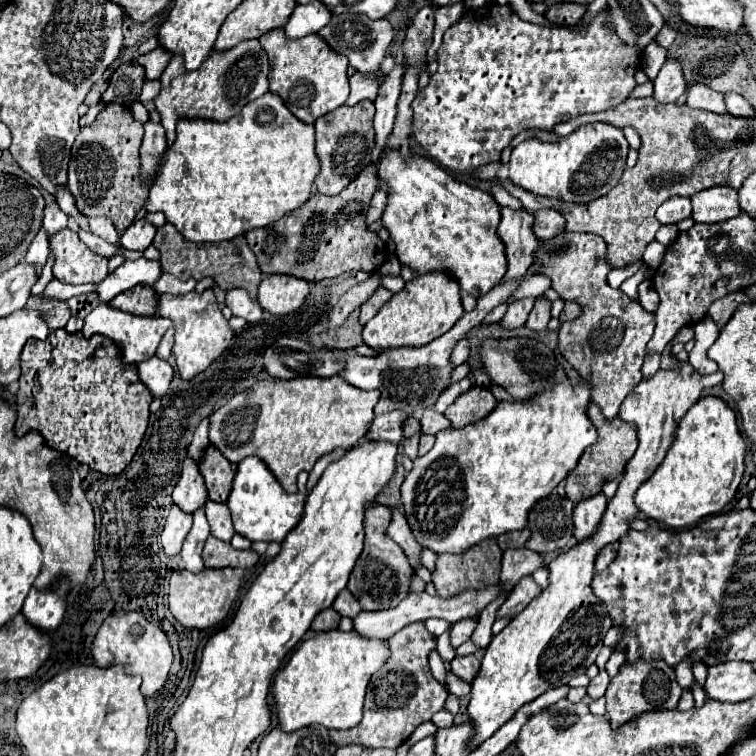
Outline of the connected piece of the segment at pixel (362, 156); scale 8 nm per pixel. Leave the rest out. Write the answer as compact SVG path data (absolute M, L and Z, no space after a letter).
M369 99L359 101L357 105L341 105L339 109L325 113L315 121L315 133L317 133L317 157L321 161L321 171L315 177L315 191L337 195L349 181L355 179L369 163L371 163L371 151L375 147L375 133L373 133L373 115L375 105Z

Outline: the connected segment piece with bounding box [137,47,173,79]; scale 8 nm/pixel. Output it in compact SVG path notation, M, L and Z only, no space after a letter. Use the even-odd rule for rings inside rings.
M157 47L151 53L139 55L137 57L137 63L145 67L145 77L147 79L155 79L155 77L161 77L161 73L167 67L167 63L171 61L171 57L173 57L173 53L167 53L167 49Z

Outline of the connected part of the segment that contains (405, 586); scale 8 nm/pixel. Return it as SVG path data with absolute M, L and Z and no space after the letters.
M371 503L365 509L365 547L363 553L359 555L355 569L351 571L349 577L349 591L359 599L361 607L367 611L377 611L377 609L389 609L399 605L407 593L409 593L409 579L413 575L413 569L407 561L407 555L395 541L387 535L387 527L391 523L391 511L385 505Z

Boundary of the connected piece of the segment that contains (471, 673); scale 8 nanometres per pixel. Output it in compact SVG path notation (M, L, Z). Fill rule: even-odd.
M467 655L467 657L455 657L451 661L451 671L461 677L463 681L471 683L475 679L475 675L479 673L479 667L481 667L481 661L475 657L475 655Z

